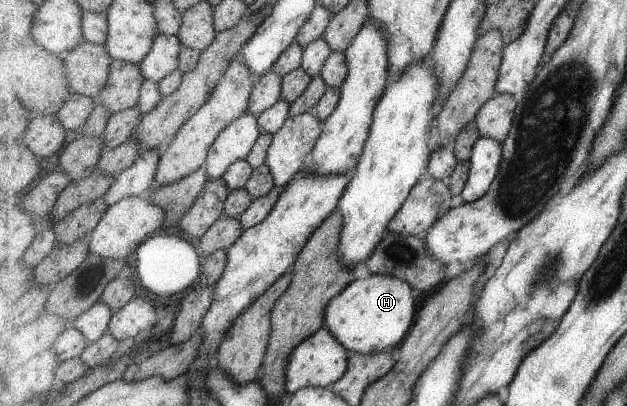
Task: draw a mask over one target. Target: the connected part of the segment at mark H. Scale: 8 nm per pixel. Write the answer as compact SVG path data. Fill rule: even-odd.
M393 275L355 279L326 308L326 325L349 352L372 355L402 344L414 325L417 300L410 283Z

